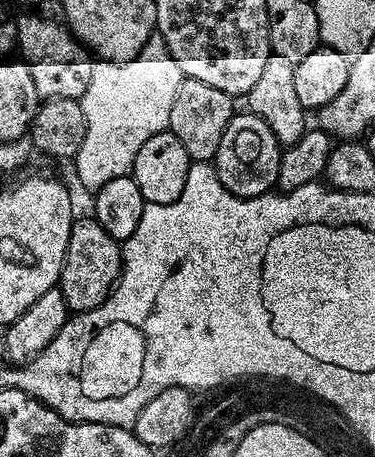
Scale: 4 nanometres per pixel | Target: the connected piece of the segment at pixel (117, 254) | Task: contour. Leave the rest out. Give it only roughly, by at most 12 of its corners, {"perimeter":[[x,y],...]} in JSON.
{"perimeter":[[93,216],[68,235],[57,288],[71,314],[104,303],[122,246]]}

